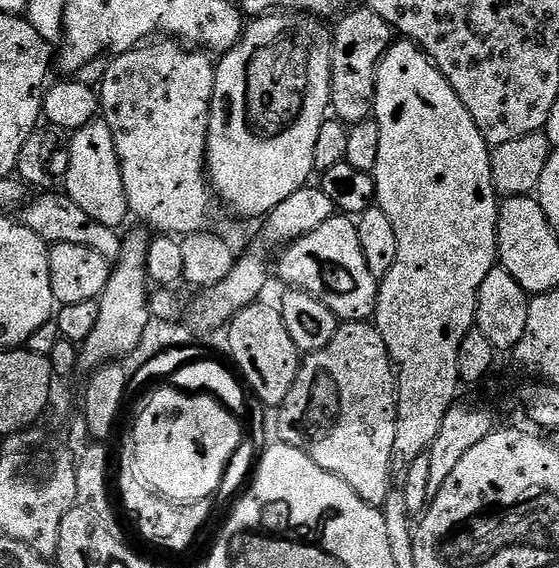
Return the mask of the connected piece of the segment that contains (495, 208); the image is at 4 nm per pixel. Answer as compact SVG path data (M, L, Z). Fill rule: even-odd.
M409 41L391 42L390 48L387 49L381 63L378 65L377 73L372 118L380 129L380 149L376 152L376 165L372 174L374 176L374 184L376 185L377 206L381 207L384 213L388 213L388 221L392 221L392 225L396 229L398 252L396 253L396 265L392 265L392 269L378 285L376 326L378 332L384 337L384 345L390 354L390 361L396 368L396 378L398 381L398 424L396 425L393 474L398 477L404 477L410 472L410 466L421 455L429 452L432 441L436 441L436 433L440 433L440 425L443 423L448 409L455 406L457 399L454 398L458 395L458 387L460 388L458 366L456 365L460 341L464 341L466 334L475 330L474 318L478 308L480 285L484 285L484 277L488 277L488 273L498 263L498 212L500 210L500 196L494 190L494 178L490 168L491 148L480 133L476 121L472 121L468 109L464 109L464 101L460 101L458 94L450 88L450 82L438 72L438 67L428 58L426 52L417 43Z

